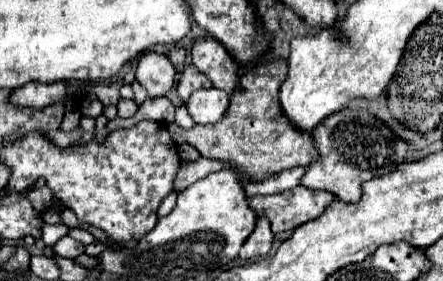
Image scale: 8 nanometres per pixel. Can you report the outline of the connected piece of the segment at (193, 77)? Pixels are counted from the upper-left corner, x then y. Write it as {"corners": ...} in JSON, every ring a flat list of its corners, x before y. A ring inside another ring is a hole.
{"corners":[[192,64,186,66,178,80,178,96,186,102,192,92,206,90,206,88,212,88,212,82,196,66,192,66]]}

